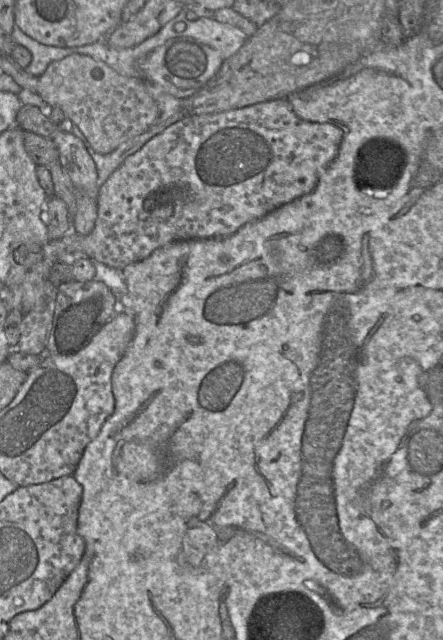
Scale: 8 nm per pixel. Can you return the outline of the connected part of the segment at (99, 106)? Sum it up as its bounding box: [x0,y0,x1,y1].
[36,53,158,154]

